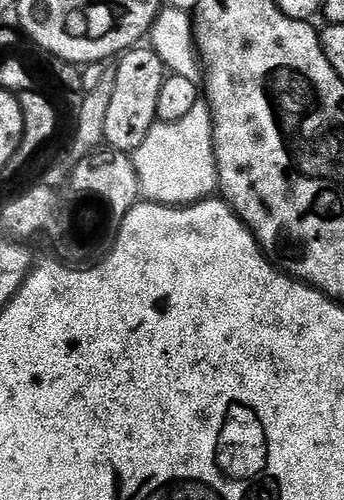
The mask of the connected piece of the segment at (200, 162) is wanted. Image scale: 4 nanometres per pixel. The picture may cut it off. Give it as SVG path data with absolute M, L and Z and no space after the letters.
M197 103L184 119L176 119L176 123L156 123L144 143L134 150L132 160L138 177L138 192L147 202L181 207L209 198L218 188L209 108Z

